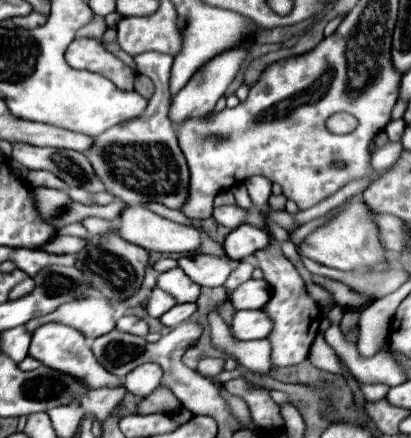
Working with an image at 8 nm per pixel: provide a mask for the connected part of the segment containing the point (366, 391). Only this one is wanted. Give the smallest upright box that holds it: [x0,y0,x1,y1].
[357,380,389,402]

